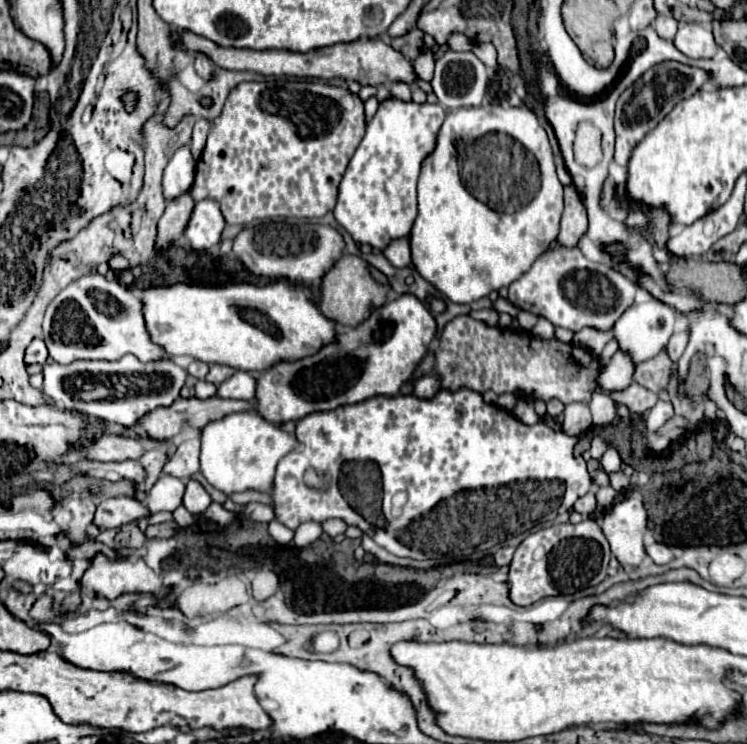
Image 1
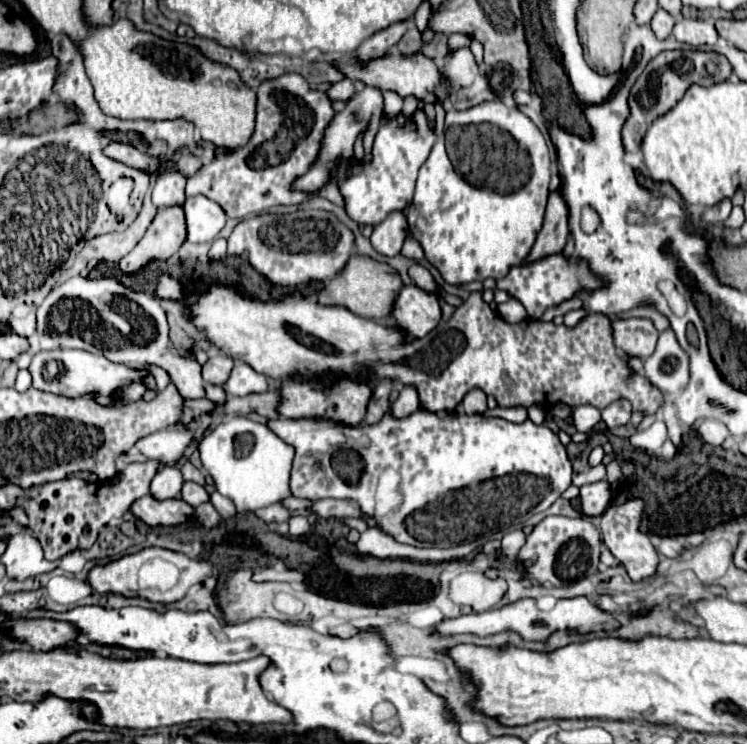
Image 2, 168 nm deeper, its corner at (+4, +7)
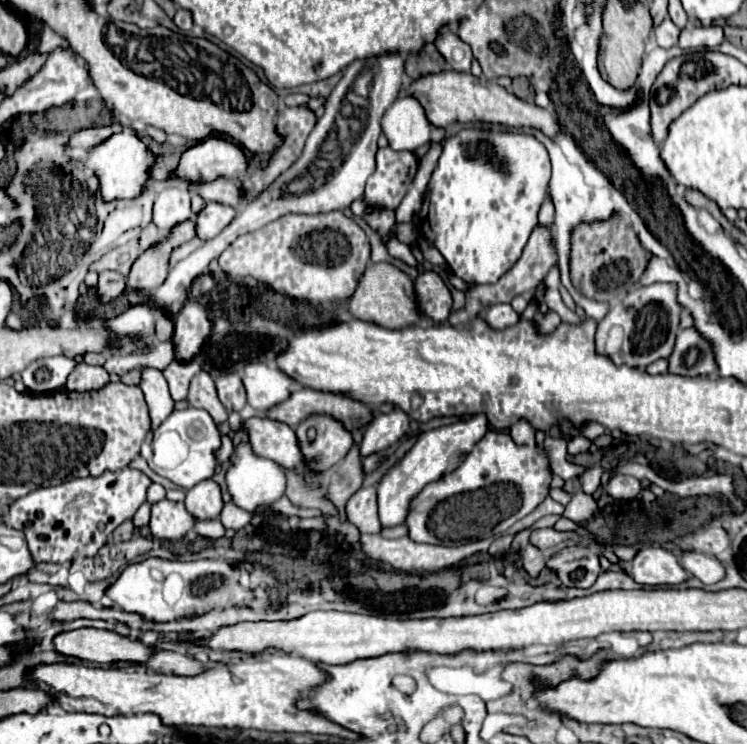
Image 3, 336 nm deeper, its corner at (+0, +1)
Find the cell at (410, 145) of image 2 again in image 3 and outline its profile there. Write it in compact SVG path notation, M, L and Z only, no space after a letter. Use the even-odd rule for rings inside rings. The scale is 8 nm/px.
M384 147L378 149L376 163L378 167L364 189L364 203L372 209L396 209L414 181L418 171L418 157L410 153L406 159L404 153Z

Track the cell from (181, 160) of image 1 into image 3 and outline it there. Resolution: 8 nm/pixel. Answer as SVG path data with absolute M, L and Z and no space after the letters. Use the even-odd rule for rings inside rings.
M170 181L160 187L158 197L154 201L154 223L162 229L168 231L176 223L186 221L192 217L190 211L190 191L184 183Z

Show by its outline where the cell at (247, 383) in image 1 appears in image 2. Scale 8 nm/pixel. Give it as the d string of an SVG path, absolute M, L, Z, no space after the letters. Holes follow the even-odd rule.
M238 363L232 369L232 375L228 379L228 383L224 385L226 393L236 395L236 397L244 397L250 393L264 393L270 389L268 385L268 377L254 371L248 363Z

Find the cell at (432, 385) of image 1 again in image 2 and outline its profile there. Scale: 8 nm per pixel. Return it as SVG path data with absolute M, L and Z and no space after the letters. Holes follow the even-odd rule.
M402 387L398 399L394 403L390 403L390 415L394 419L408 417L418 409L420 409L420 401L418 401L418 393L414 387Z

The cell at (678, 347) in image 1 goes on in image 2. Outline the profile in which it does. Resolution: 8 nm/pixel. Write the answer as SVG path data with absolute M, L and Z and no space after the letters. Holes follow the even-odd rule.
M612 319L612 339L614 345L628 357L640 357L646 359L656 349L658 331L652 323L652 319Z

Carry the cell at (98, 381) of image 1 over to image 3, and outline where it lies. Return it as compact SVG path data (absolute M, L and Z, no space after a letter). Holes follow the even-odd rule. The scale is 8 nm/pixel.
M64 355L38 359L24 369L22 381L28 387L28 391L36 395L54 393L54 391L66 389L68 375L74 371L76 365L78 365L76 359L70 359Z

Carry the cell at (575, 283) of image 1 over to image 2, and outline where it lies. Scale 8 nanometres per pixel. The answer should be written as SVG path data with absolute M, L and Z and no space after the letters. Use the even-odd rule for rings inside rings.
M560 253L550 255L542 261L530 263L530 265L518 265L504 279L498 281L498 289L504 289L514 299L520 299L520 303L526 307L530 319L540 319L548 307L554 307L554 305L562 303L564 299L570 299L578 289L586 291L586 289L596 289L596 287L600 287L598 277L594 277L594 273L590 273L590 269L586 269L586 265L582 265L582 261L566 259Z

